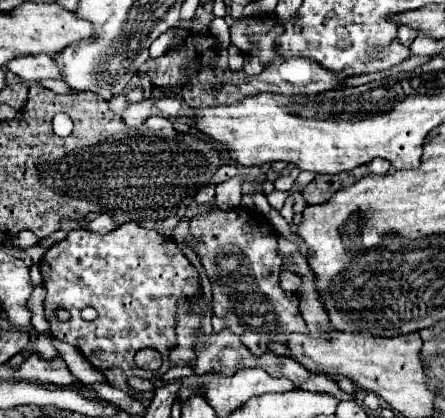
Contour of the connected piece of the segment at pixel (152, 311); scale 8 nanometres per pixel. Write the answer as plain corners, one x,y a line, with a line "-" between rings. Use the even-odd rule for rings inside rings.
124,223
118,229
110,233
92,233
86,229
70,231
68,237
56,245
52,245
46,255
40,261
40,273
44,279
44,287
48,291
46,295
46,319
52,327
52,333
58,341
66,341
70,345
76,345
88,357
94,359
98,371
104,373
108,383
116,389
122,389
130,395
128,377
162,377
170,363
168,363
168,351
176,345
176,307
182,297
192,297
198,293
198,271
190,263
190,259
184,255
184,251
168,237
148,231
140,227
138,223
-
64,307
72,313
72,319
62,323
56,319
56,309
-
84,307
94,307
98,311
98,317
94,321
84,321
80,317
80,311
-
152,347
158,349
164,355
164,369
158,371
144,371
136,367
134,355
136,351

